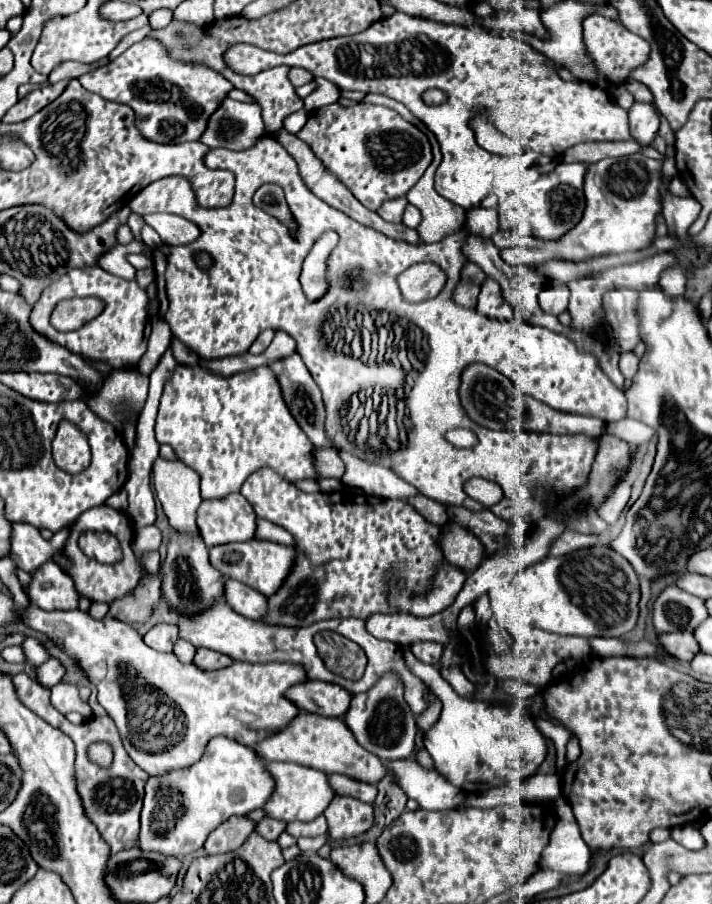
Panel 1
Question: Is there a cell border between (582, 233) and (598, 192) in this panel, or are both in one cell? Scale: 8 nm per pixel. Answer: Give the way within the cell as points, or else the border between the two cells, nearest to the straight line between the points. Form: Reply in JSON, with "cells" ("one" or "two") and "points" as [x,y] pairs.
{"cells":"one","points":[[592,212]]}

